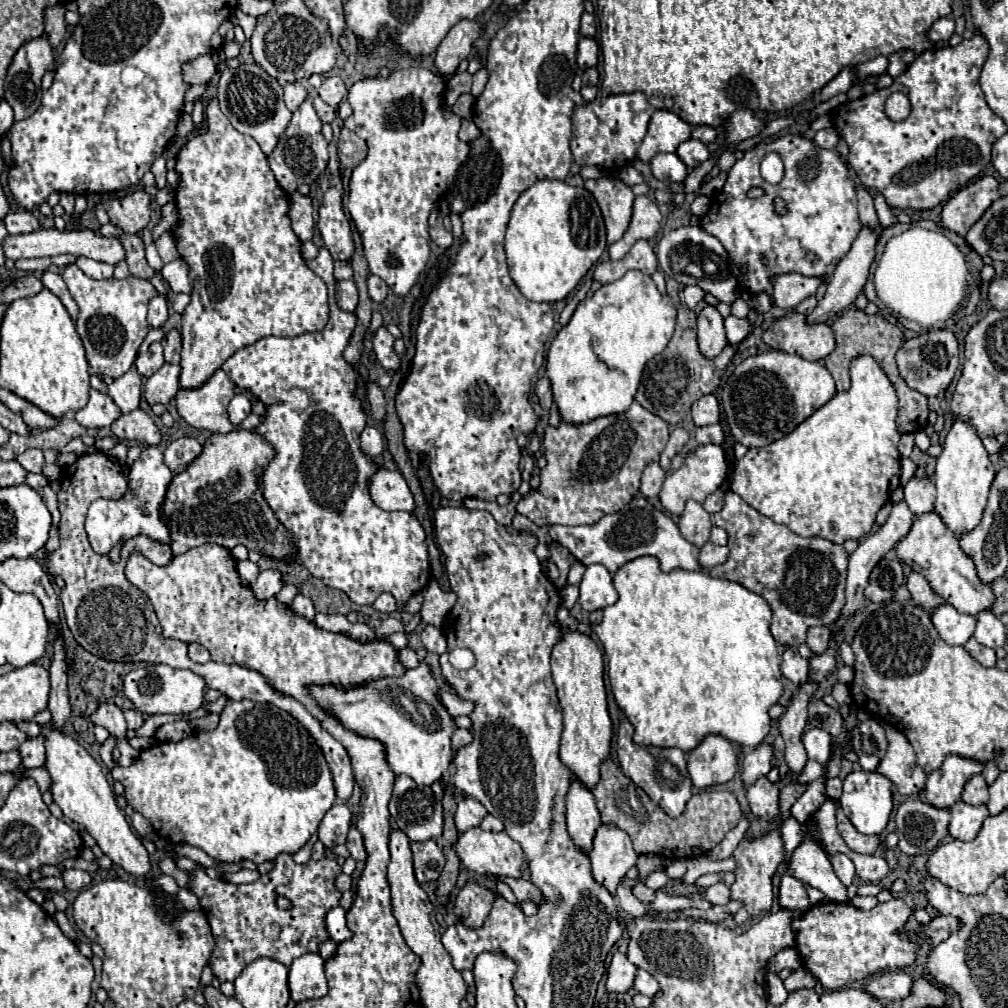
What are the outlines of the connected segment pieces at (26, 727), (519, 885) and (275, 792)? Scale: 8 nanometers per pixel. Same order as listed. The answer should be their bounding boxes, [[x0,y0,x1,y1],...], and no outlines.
[[16,720,150,878],[494,876,540,904],[112,700,336,864]]

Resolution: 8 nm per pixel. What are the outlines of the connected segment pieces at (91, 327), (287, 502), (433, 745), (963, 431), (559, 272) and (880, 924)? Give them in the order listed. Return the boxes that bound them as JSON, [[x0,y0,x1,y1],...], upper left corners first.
[[64,264,156,378],[222,186,432,608],[312,662,458,786],[934,420,996,538],[504,180,606,304],[796,898,916,990]]

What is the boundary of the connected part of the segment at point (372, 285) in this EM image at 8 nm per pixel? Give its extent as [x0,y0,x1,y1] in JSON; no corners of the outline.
[368,276,388,304]

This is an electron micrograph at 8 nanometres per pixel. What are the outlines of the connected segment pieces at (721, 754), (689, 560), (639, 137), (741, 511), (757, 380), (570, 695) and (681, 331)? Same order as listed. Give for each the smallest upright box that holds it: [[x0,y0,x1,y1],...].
[[688,734,740,788],[550,496,702,574],[570,92,654,170],[708,492,848,650],[722,350,836,446],[552,626,612,788],[636,278,734,426]]

